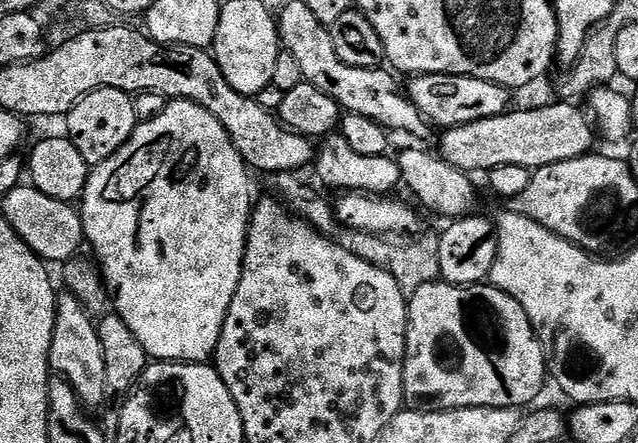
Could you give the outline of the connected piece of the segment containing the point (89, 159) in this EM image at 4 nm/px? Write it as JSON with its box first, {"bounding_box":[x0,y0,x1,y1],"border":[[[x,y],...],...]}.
{"bounding_box":[64,89,139,167],"border":[[[97,89],[84,99],[80,99],[72,107],[72,111],[64,118],[65,136],[84,155],[87,165],[93,167],[104,163],[134,134],[134,128],[139,125],[133,96],[119,89]]]}

